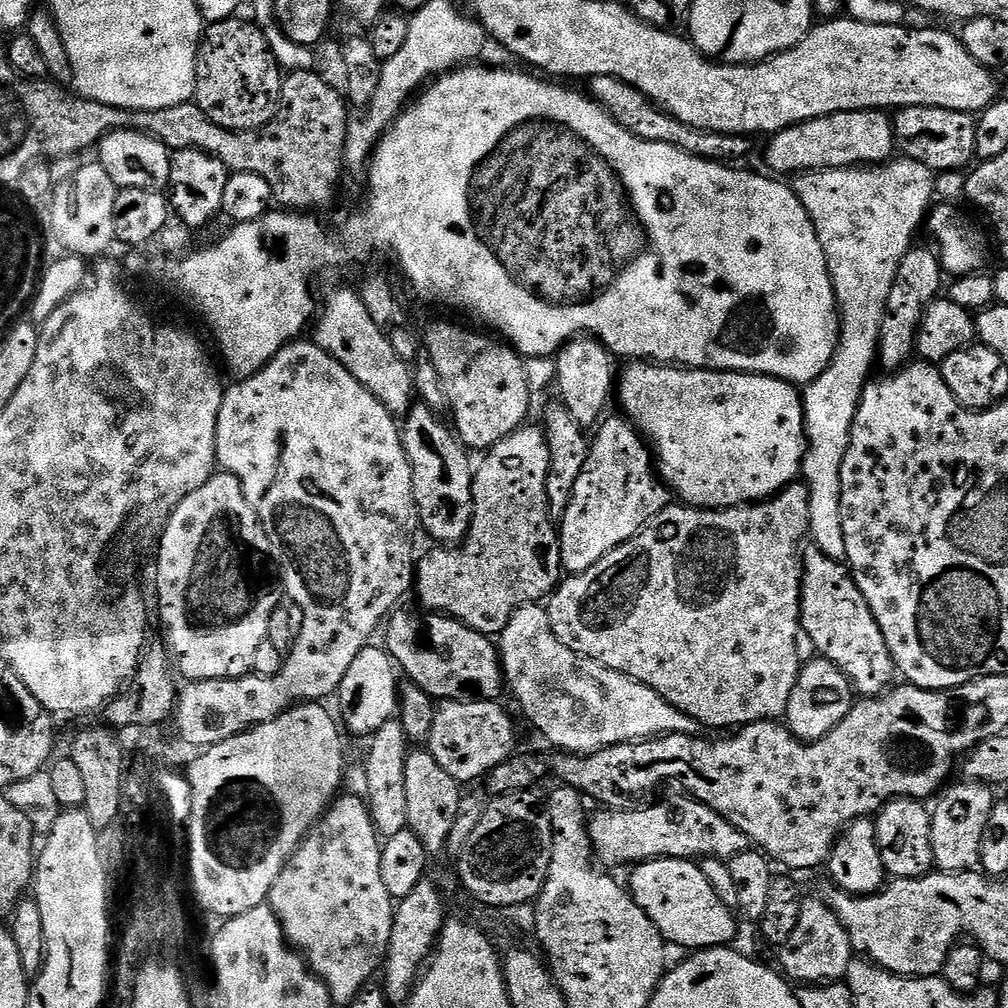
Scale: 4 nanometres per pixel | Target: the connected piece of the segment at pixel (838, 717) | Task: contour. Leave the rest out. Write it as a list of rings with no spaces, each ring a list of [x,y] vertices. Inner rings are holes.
[[[817,658],[807,661],[801,667],[783,719],[786,721],[788,729],[799,740],[817,740],[830,734],[830,730],[834,730],[834,726],[838,726],[838,722],[842,722],[842,718],[846,718],[853,703],[854,689],[846,678],[846,674],[842,674],[842,670],[838,670],[838,666],[834,666],[834,662]]]

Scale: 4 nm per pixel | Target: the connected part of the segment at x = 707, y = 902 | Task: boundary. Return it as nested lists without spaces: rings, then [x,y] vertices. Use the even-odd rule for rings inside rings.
[[[646,860],[637,863],[632,870],[632,898],[648,915],[650,922],[658,926],[669,945],[703,950],[723,948],[733,943],[737,917],[733,909],[722,906],[722,898],[718,898],[718,894],[714,894],[714,886],[706,882],[706,874],[702,874],[699,863],[691,860]]]

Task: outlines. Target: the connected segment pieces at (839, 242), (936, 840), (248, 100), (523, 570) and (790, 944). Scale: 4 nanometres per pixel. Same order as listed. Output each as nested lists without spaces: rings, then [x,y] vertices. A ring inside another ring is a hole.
[[[893,158],[875,166],[854,168],[825,168],[823,172],[802,172],[791,181],[796,196],[806,208],[808,221],[822,242],[822,254],[826,258],[832,289],[836,295],[836,310],[840,314],[840,344],[836,348],[830,366],[803,389],[804,435],[806,447],[802,465],[802,483],[808,489],[808,532],[811,543],[826,558],[846,561],[846,540],[842,538],[842,458],[846,458],[846,446],[854,422],[854,414],[860,405],[860,396],[873,375],[872,364],[877,363],[878,334],[882,326],[882,314],[886,310],[886,298],[890,298],[890,286],[894,286],[894,274],[902,258],[914,246],[916,227],[921,227],[933,207],[936,177],[922,162],[907,158]]]
[[[967,778],[961,781],[961,784],[954,785],[953,783],[945,787],[935,801],[937,802],[936,809],[933,807],[930,812],[932,863],[942,872],[974,872],[980,868],[982,834],[986,830],[990,810],[997,801],[997,797],[992,796],[993,789],[989,785]]]
[[[240,19],[217,20],[205,27],[196,55],[194,103],[219,128],[256,132],[276,115],[282,69],[276,63],[272,46],[266,42],[263,31],[255,23]]]
[[[521,426],[514,434],[502,438],[502,442],[498,442],[483,453],[484,461],[481,464],[477,463],[475,465],[472,478],[472,521],[468,527],[468,535],[464,537],[463,544],[459,546],[437,547],[435,549],[437,552],[432,552],[429,556],[422,557],[421,560],[419,557],[418,563],[414,568],[414,592],[420,595],[420,600],[426,607],[433,608],[431,610],[433,613],[450,616],[454,620],[461,620],[466,626],[484,633],[489,638],[499,637],[500,632],[506,626],[506,622],[510,622],[510,618],[522,606],[535,604],[551,596],[562,579],[560,537],[553,521],[549,517],[548,499],[546,498],[546,478],[548,477],[548,466],[550,464],[548,447],[545,444],[543,429],[538,426],[536,428],[528,427]]]
[[[820,898],[801,899],[798,926],[792,931],[790,938],[786,938],[786,942],[779,945],[778,952],[780,952],[779,971],[789,981],[800,986],[843,981],[847,977],[850,962],[854,959],[846,926],[842,926],[838,914],[834,914],[834,910]]]

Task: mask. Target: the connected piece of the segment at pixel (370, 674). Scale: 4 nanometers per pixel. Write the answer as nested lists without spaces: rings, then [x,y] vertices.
[[[369,646],[363,648],[354,658],[350,670],[346,670],[346,678],[342,678],[338,701],[342,724],[356,736],[371,737],[387,720],[393,719],[398,712],[398,669],[391,656],[383,647]]]

